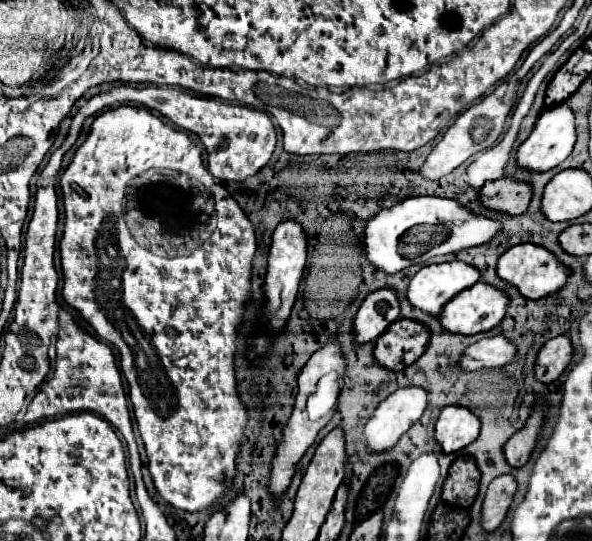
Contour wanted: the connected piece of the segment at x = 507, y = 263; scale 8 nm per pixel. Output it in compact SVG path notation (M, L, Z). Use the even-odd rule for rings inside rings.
M533 243L515 245L509 251L505 251L497 261L497 275L505 283L513 285L525 299L547 297L549 293L561 289L569 279L569 271L557 261L557 257L553 253L549 253L547 249L533 245Z

